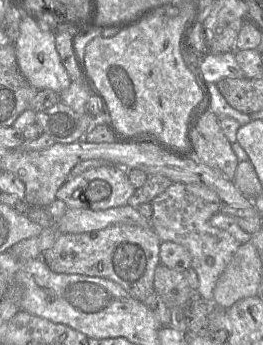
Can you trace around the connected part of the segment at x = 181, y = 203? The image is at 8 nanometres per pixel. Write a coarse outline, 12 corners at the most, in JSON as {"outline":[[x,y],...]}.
{"outline":[[172,183],[151,202],[160,240],[185,247],[213,303],[240,243],[211,225],[218,195]]}

